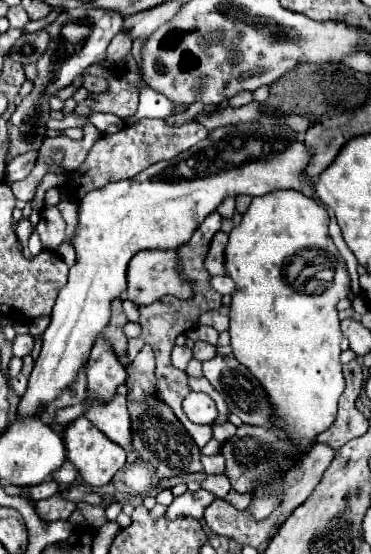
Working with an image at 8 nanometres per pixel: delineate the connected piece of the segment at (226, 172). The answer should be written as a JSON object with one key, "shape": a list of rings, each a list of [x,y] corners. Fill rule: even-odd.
{"shape":[[[268,120],[246,122],[238,126],[222,126],[208,134],[206,140],[198,142],[190,150],[180,152],[172,160],[162,160],[134,178],[110,182],[102,188],[90,190],[84,198],[78,200],[78,224],[72,236],[72,244],[76,250],[76,264],[70,268],[68,282],[64,290],[60,290],[56,304],[50,314],[50,326],[42,336],[42,352],[34,364],[34,370],[28,380],[26,394],[20,398],[16,418],[38,418],[40,408],[48,408],[50,402],[58,400],[60,394],[76,382],[76,376],[82,368],[86,368],[90,350],[94,346],[96,336],[108,326],[110,320],[110,304],[126,290],[126,266],[134,254],[140,250],[172,250],[186,242],[192,236],[192,230],[212,212],[226,196],[250,194],[264,196],[274,190],[300,190],[306,196],[312,196],[312,186],[304,176],[304,168],[310,160],[304,144],[294,136],[290,128],[272,126]]]}

